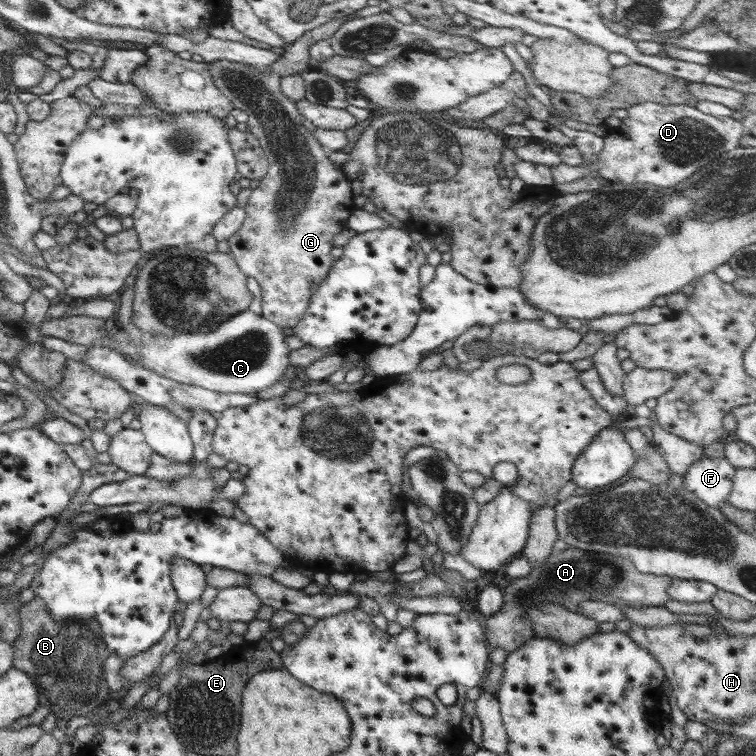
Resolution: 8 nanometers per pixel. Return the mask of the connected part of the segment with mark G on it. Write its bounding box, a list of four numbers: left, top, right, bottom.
[207,60,355,329]

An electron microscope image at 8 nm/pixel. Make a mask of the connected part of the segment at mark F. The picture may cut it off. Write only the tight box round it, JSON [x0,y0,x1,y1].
[682,456,735,508]

